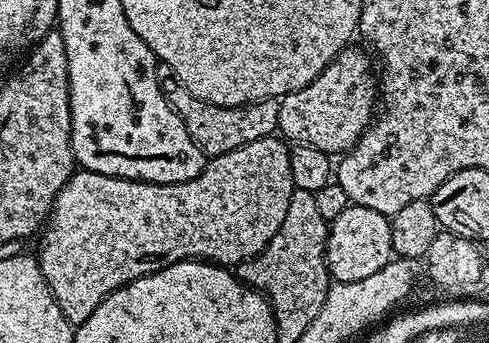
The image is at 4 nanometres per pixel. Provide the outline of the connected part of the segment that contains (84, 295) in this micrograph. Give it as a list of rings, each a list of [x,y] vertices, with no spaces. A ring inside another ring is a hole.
[[[73,174],[51,202],[51,214],[41,231],[43,244],[37,258],[57,305],[61,305],[61,313],[73,325],[81,325],[91,318],[93,309],[117,289],[152,275],[157,265],[160,271],[165,261],[159,259],[163,251],[159,225],[153,221],[147,223],[147,209],[143,213],[131,213],[129,191],[127,185],[113,181],[112,175],[111,181],[103,181],[103,175],[100,179],[78,179]]]

